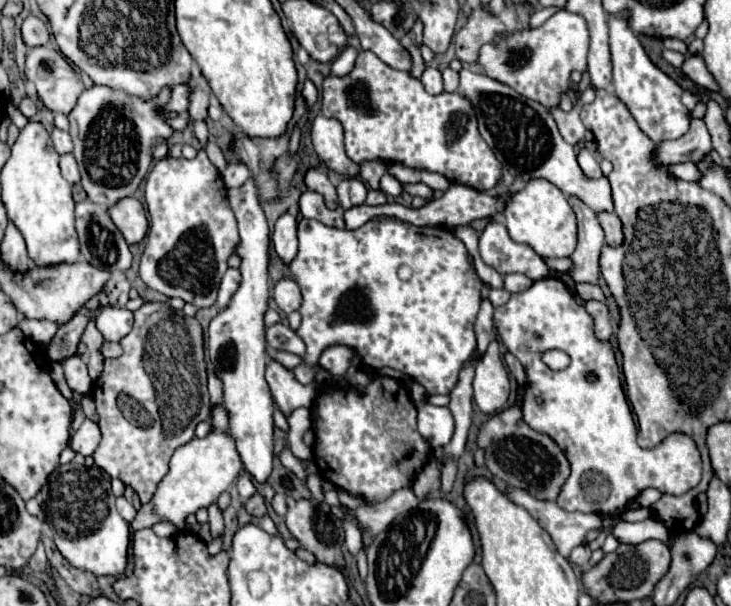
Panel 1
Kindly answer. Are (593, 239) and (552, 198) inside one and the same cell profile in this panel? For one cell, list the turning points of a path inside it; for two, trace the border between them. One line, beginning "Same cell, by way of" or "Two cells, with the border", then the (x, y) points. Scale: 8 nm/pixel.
Two cells, with the border (568, 196), (569, 203), (576, 215), (578, 229), (577, 248), (570, 257)

